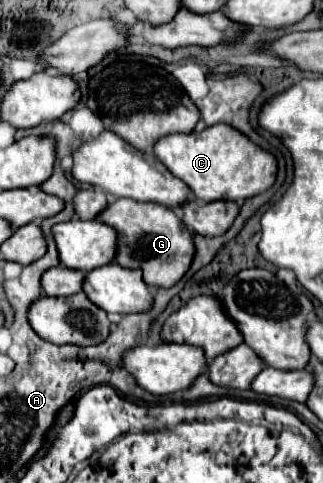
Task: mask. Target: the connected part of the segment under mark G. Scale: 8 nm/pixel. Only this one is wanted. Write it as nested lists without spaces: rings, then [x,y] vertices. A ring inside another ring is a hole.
[[[110,198],[110,204],[100,212],[100,218],[118,232],[118,252],[114,262],[130,270],[142,270],[148,286],[170,288],[188,272],[196,252],[194,234],[182,224],[174,210],[152,202]]]

